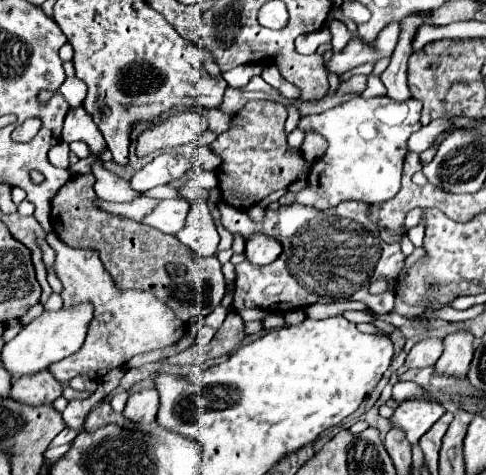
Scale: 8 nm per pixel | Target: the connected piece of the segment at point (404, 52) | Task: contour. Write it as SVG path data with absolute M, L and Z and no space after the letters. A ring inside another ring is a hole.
M407 17L401 21L401 33L399 33L399 41L397 47L393 51L391 63L389 67L381 73L381 81L387 87L387 95L393 101L407 101L411 99L409 87L407 87L407 59L413 53L413 37L417 33L417 29L423 25L421 17Z

